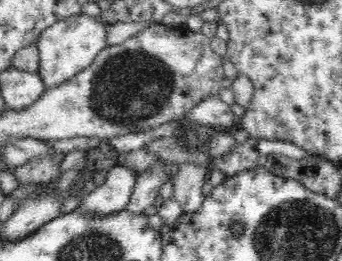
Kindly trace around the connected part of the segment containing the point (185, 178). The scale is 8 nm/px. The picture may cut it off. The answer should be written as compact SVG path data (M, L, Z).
M194 164L179 167L179 174L173 178L174 196L183 213L196 213L202 208L206 199L202 187L208 182L205 178L207 171Z

